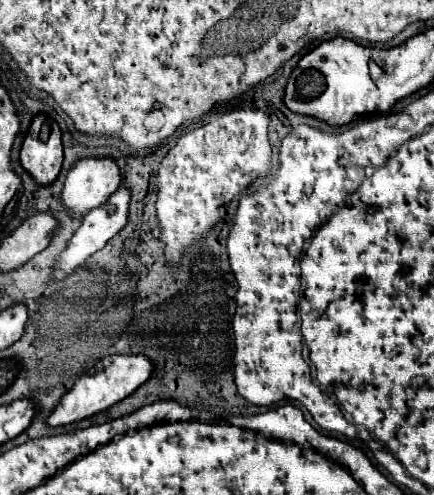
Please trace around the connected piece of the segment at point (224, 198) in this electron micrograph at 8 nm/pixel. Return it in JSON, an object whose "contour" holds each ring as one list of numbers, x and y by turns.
{"contour":[[233,108,225,114,221,114,215,122,181,136,177,144,165,154,159,166,159,200,157,200,157,218,161,236,159,240,165,242,165,258,171,264,177,264,183,256,183,250,203,238,215,222,225,216,227,204,241,192,241,188,247,188,253,180,265,176,271,170,271,146,267,138,267,124,269,118,259,108]]}

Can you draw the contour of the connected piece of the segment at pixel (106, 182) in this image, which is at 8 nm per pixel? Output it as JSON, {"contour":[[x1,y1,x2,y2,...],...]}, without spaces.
{"contour":[[81,158,69,170,61,194,63,204,75,214,83,216,91,208,101,206,121,186,121,172,113,158]]}

